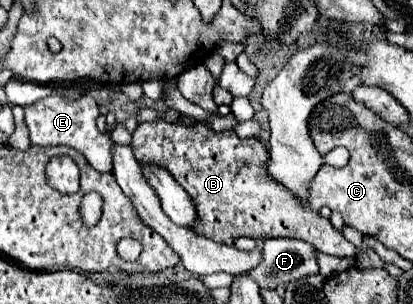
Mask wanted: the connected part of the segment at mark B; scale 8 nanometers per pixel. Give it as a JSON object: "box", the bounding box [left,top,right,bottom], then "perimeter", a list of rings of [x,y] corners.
{"box":[130,120,360,256],"perimeter":[[[152,120],[140,122],[138,130],[132,134],[130,146],[134,150],[134,156],[138,162],[144,162],[144,164],[151,162],[168,168],[168,172],[174,176],[174,180],[186,188],[186,192],[190,194],[190,198],[196,206],[198,222],[196,222],[194,230],[200,236],[206,236],[214,242],[228,244],[228,246],[232,246],[234,240],[240,236],[250,236],[254,240],[300,238],[300,240],[306,240],[308,244],[312,244],[318,252],[332,254],[332,256],[356,256],[360,252],[356,246],[352,246],[342,236],[342,232],[334,230],[326,218],[322,218],[318,212],[310,210],[308,206],[300,204],[300,200],[296,200],[288,190],[284,190],[282,184],[278,184],[270,178],[270,174],[266,170],[268,152],[258,138],[238,138],[234,134],[234,130],[224,130],[224,132],[216,134],[202,124],[184,126],[184,124],[168,124],[168,122]]]}

